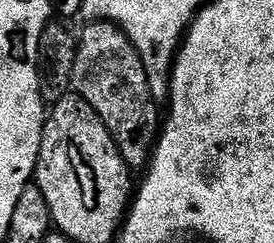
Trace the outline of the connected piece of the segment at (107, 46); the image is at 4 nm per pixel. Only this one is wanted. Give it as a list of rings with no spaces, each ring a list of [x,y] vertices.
[[[91,20],[77,38],[71,88],[101,116],[109,136],[117,144],[128,168],[146,171],[161,129],[157,99],[151,95],[145,64],[119,27],[111,22]]]

